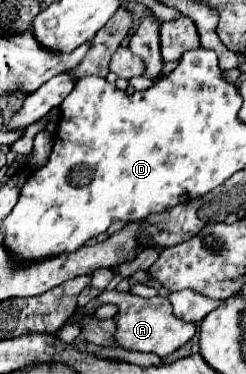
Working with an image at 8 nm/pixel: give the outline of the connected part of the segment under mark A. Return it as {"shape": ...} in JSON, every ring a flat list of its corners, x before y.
{"shape":[[123,293,121,311,117,315,117,343,131,351,151,351,159,357,171,355,175,349,183,347,195,333,197,325,193,321,183,321,171,313,171,303,165,297,143,299,133,293]]}

